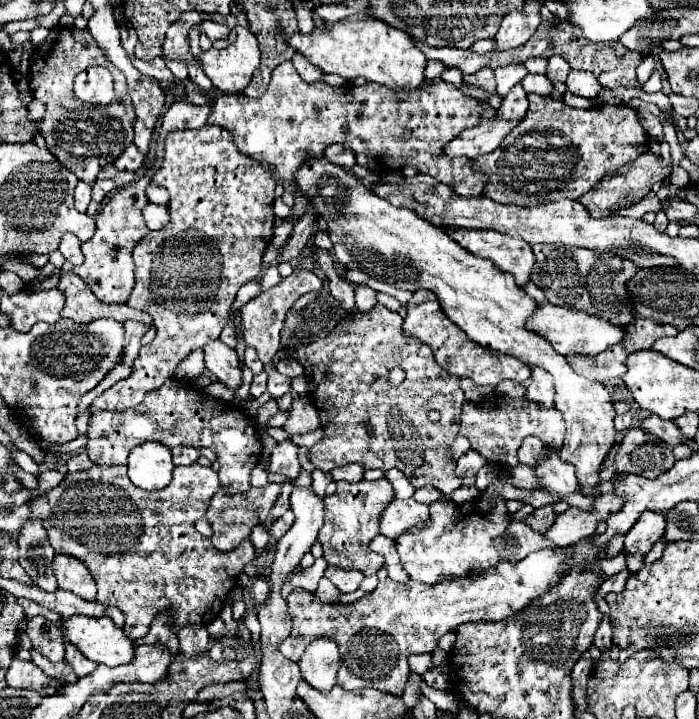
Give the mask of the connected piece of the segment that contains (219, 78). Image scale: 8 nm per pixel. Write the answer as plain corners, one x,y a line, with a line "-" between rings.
238,26
236,32
238,32
236,42
228,44
222,50
210,48
210,50
203,51
199,42
191,41
190,50
192,54
202,60
202,68
204,68
206,76
212,80
214,88
222,90
222,92
242,92
246,88
246,84
250,82
252,74
256,72
256,68
260,66
260,48
258,48
256,36
252,36
252,32
248,28
244,28
244,26

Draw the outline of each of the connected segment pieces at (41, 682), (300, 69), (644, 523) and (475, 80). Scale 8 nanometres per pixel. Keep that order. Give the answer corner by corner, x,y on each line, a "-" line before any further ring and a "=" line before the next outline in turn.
18,656
12,658
12,662
6,670
6,682
12,688
36,688
38,692
44,692
44,694
54,694
60,684
58,680
48,678
36,664
26,662
=
296,52
296,54
292,56
292,64
294,64
296,72
300,74
300,78
306,80
306,82
316,82
316,80
322,80
322,78
324,78
324,74
322,74
318,68
314,68
314,64
310,64
310,62
306,60
306,56
302,56
300,52
=
644,512
634,528
624,538
624,550
628,554
646,554
654,542
662,538
664,528
664,514
656,512
=
480,68
478,72
464,76
464,82
486,88
490,92
490,96
496,92
496,82
494,82
494,70
492,68

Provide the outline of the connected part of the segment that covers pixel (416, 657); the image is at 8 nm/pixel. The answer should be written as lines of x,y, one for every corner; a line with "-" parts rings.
412,654
408,658
408,666
412,672
418,672
418,674
424,674
428,668
432,668
432,654

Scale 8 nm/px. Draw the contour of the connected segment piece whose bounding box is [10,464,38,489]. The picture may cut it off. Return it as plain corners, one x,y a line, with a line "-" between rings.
13,464
10,466
10,469
13,471
15,476
19,479
20,483
30,489
37,488
38,483
36,480
36,476
26,473
23,471
17,464

